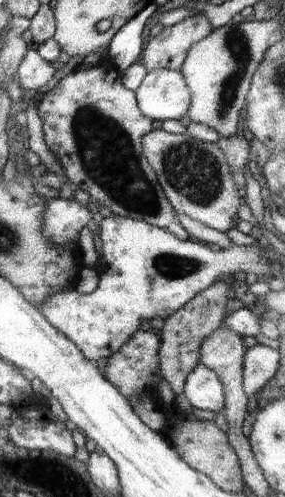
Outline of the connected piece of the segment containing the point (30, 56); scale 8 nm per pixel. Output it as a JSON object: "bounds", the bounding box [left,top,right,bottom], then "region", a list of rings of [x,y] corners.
{"bounds":[16,49,56,89],"region":[[[27,49],[20,65],[17,67],[16,80],[23,89],[33,89],[45,85],[56,69],[50,66],[49,62],[43,61],[38,55],[38,51]]]}

